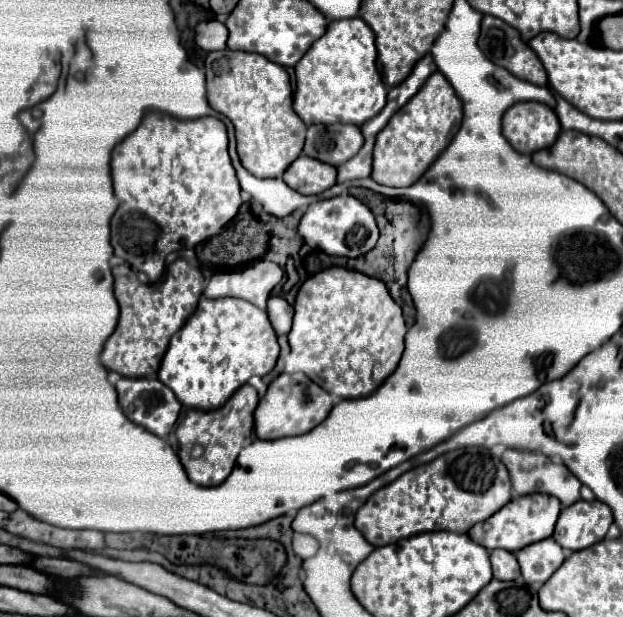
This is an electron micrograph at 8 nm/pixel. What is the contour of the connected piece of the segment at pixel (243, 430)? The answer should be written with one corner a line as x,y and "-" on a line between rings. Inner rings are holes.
242,385
220,409
200,411
200,409
184,407
180,411
180,421
176,421
172,433
168,435
168,441
172,449
178,453
186,469
186,475
192,483
202,487
214,487
220,485
232,473
240,449
244,447
246,439
252,435
256,405
258,405
256,389
252,385
-
194,445
200,445
204,449
202,457
198,459
192,457

